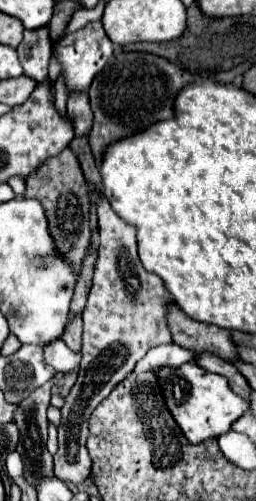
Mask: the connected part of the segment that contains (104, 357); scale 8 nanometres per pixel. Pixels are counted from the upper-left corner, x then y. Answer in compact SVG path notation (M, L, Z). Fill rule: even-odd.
M105 197L97 201L99 215L99 259L95 265L93 285L83 311L83 347L79 377L65 397L59 427L59 451L55 453L55 477L67 485L79 485L89 479L91 457L87 453L87 421L93 409L133 371L135 363L145 357L151 347L173 343L167 325L167 305L173 295L157 275L147 273L137 257L135 227L127 225L109 205Z

